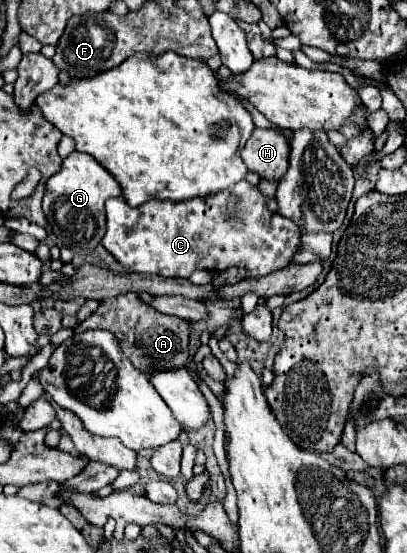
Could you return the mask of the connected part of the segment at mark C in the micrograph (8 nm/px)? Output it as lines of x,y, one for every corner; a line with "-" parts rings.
240,182
236,186
244,186
244,194
236,190
220,192
220,196
206,196
206,200
186,200
182,204
158,204
152,200
150,204
142,204
138,208
130,208
124,198
110,198
106,202
106,234
102,246
128,270
136,274
156,274
162,278
190,278
190,274
198,268
204,270
226,270
230,266
246,268
248,278
270,274
290,264
302,232
294,228
292,220
280,216
276,200
264,198
258,188

